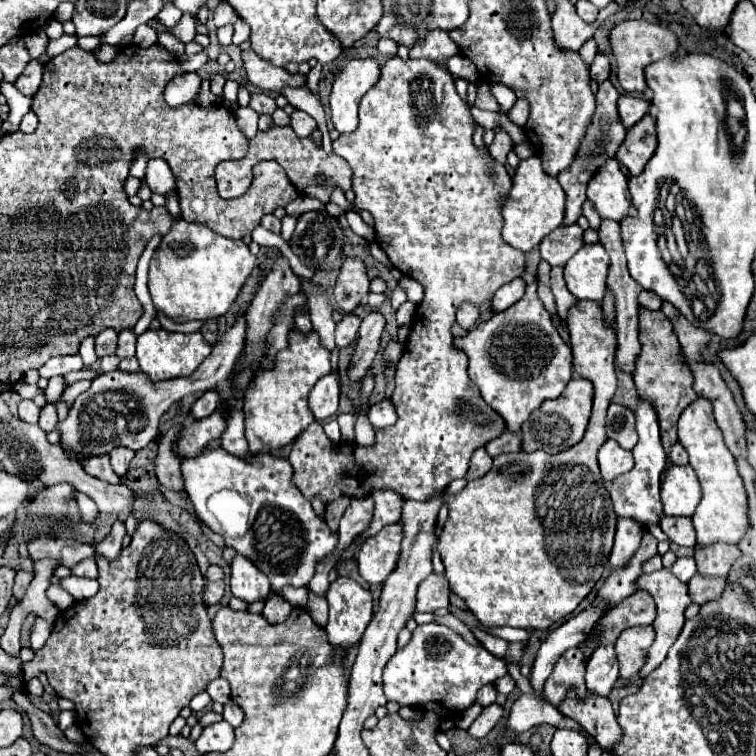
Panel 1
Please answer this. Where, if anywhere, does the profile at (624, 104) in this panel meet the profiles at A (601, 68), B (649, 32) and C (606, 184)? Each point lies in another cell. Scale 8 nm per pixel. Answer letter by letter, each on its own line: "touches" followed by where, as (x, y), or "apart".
A: apart
B: touches (632, 93)
C: apart

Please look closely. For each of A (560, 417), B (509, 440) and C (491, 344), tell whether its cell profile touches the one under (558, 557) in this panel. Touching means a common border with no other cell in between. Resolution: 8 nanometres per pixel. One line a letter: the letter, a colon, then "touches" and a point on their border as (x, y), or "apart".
A: touches (586, 426)
B: touches (506, 452)
C: touches (572, 359)

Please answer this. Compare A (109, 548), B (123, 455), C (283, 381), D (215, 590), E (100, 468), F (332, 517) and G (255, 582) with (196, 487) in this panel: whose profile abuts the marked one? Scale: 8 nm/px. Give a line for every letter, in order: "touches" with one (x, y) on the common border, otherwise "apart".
A: apart
B: apart
C: touches (260, 452)
D: apart
E: apart
F: touches (329, 525)
G: touches (257, 568)

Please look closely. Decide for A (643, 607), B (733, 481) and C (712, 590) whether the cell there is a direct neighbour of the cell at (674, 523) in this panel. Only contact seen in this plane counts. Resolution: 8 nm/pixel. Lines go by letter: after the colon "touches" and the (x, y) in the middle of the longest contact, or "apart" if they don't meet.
A: apart
B: touches (694, 529)
C: apart

